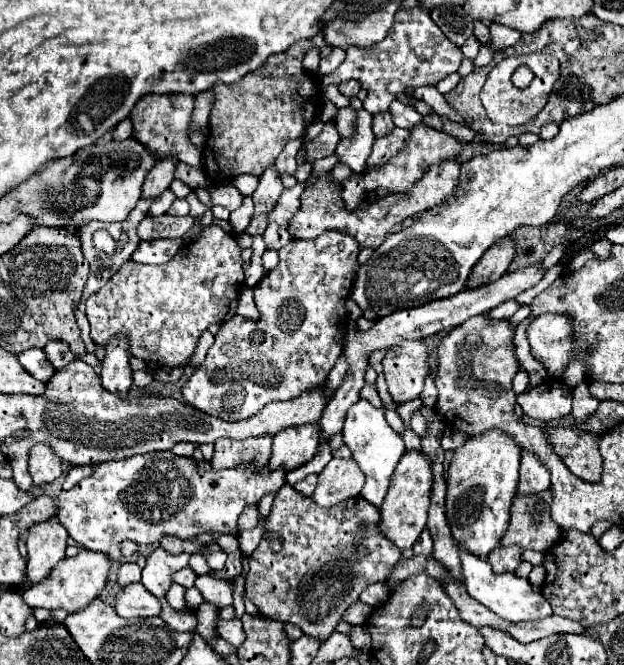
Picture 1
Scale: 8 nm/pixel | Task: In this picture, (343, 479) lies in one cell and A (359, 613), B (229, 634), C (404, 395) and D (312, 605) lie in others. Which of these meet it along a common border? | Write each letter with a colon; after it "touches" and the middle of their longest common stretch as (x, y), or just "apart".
A: apart
B: apart
C: apart
D: touches (333, 505)

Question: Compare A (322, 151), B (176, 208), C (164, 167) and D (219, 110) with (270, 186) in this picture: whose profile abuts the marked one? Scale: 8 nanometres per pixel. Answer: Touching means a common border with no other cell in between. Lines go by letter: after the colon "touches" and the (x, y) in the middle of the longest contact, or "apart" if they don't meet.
A: apart
B: apart
C: apart
D: touches (265, 169)

